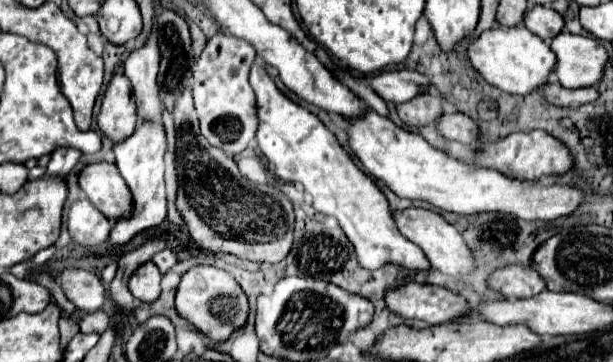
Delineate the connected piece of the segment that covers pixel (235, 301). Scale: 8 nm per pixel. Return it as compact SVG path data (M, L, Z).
M193 266L181 276L181 284L175 296L175 308L179 316L189 320L211 340L227 340L233 330L245 324L249 312L249 304L241 286L235 282L233 276L215 266Z

